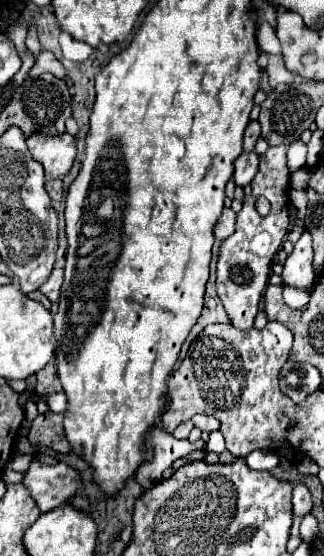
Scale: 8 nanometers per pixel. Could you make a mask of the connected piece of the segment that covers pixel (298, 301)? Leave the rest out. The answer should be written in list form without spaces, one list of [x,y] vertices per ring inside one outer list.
[[[284,287],[284,301],[290,307],[304,307],[308,303],[308,291],[306,289],[294,289],[294,287]]]

